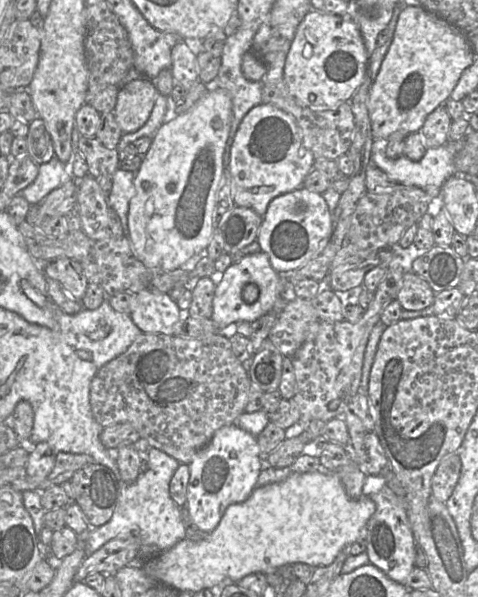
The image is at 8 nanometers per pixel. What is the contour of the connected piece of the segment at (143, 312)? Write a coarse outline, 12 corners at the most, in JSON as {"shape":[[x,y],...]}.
{"shape":[[168,293],[132,294],[131,319],[145,333],[177,334]]}

